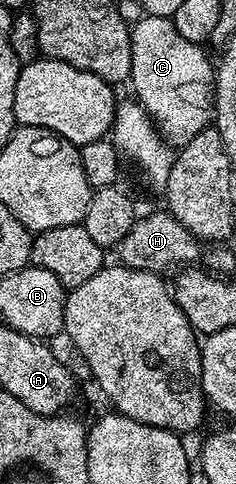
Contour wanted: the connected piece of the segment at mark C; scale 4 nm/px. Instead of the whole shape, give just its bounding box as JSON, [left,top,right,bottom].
[130,16,214,147]

